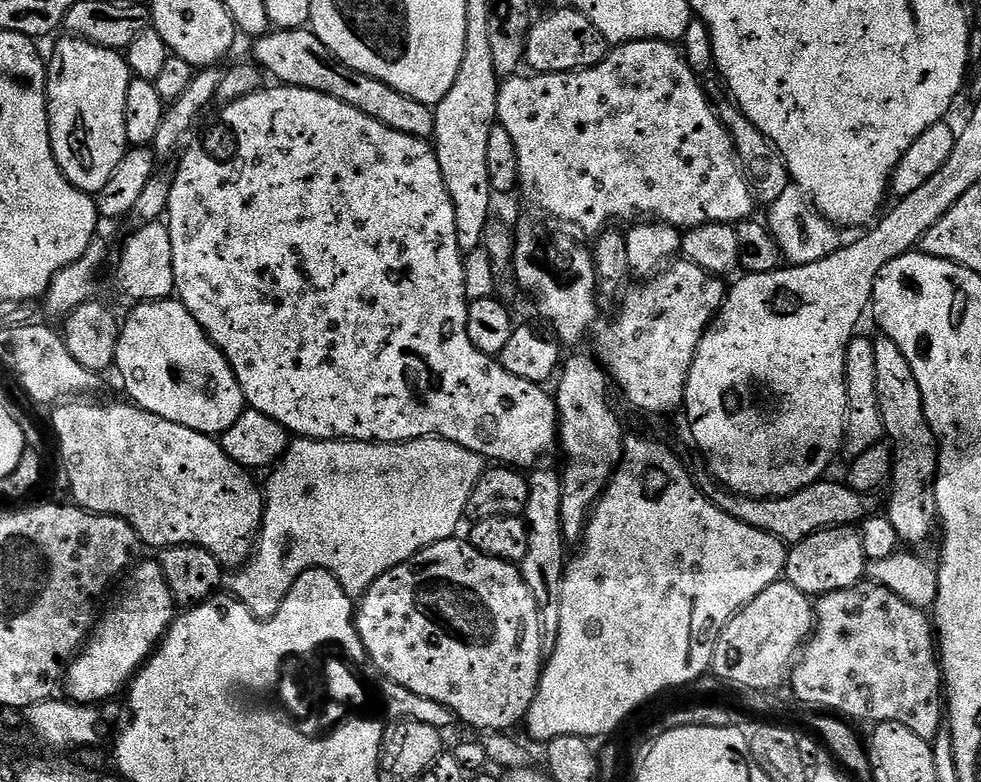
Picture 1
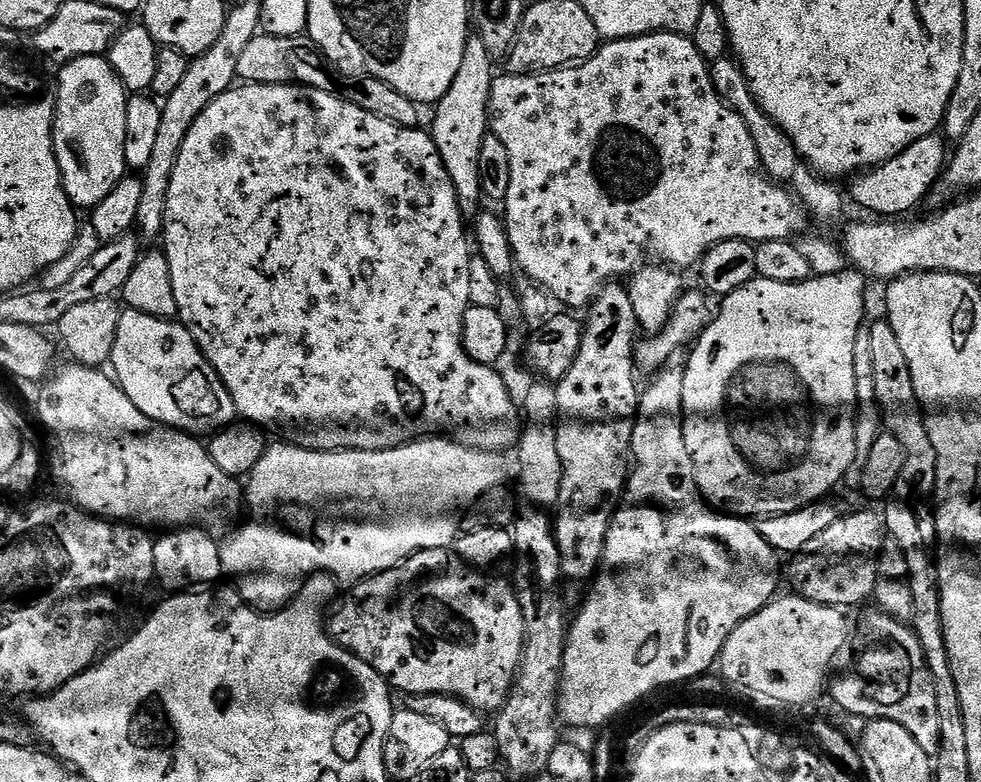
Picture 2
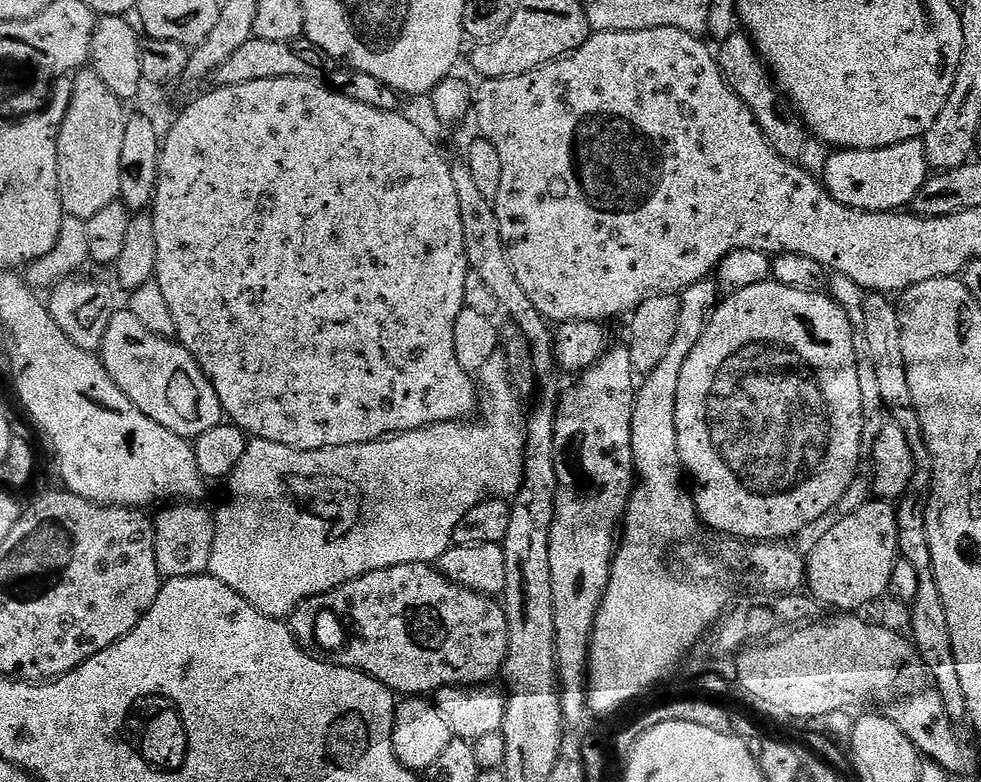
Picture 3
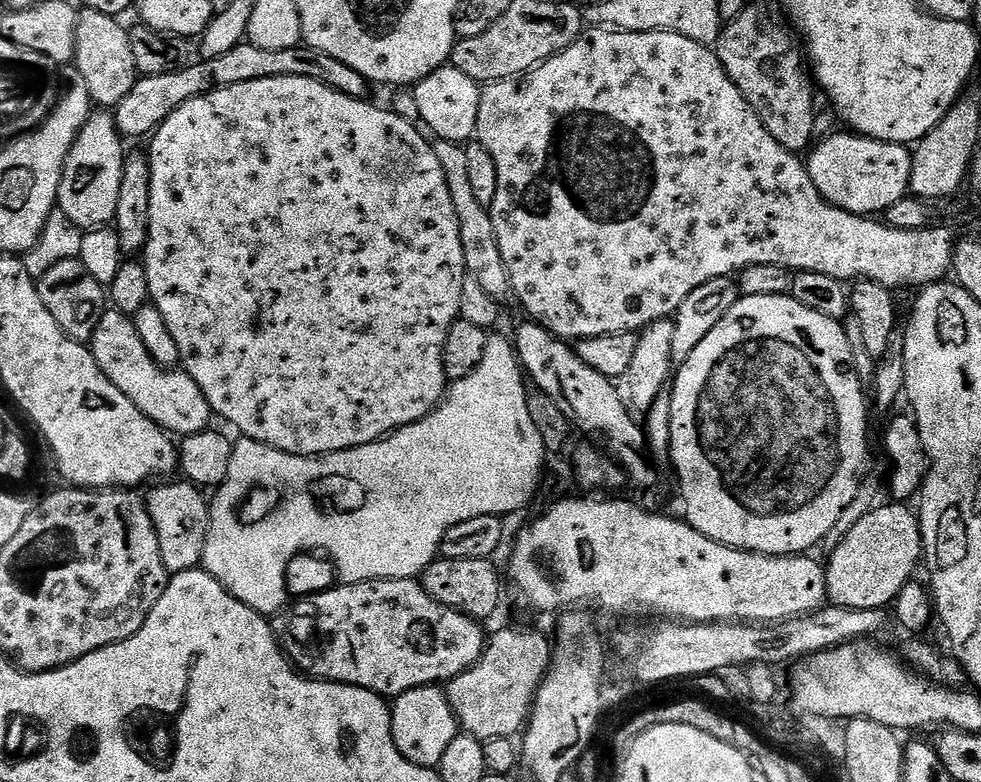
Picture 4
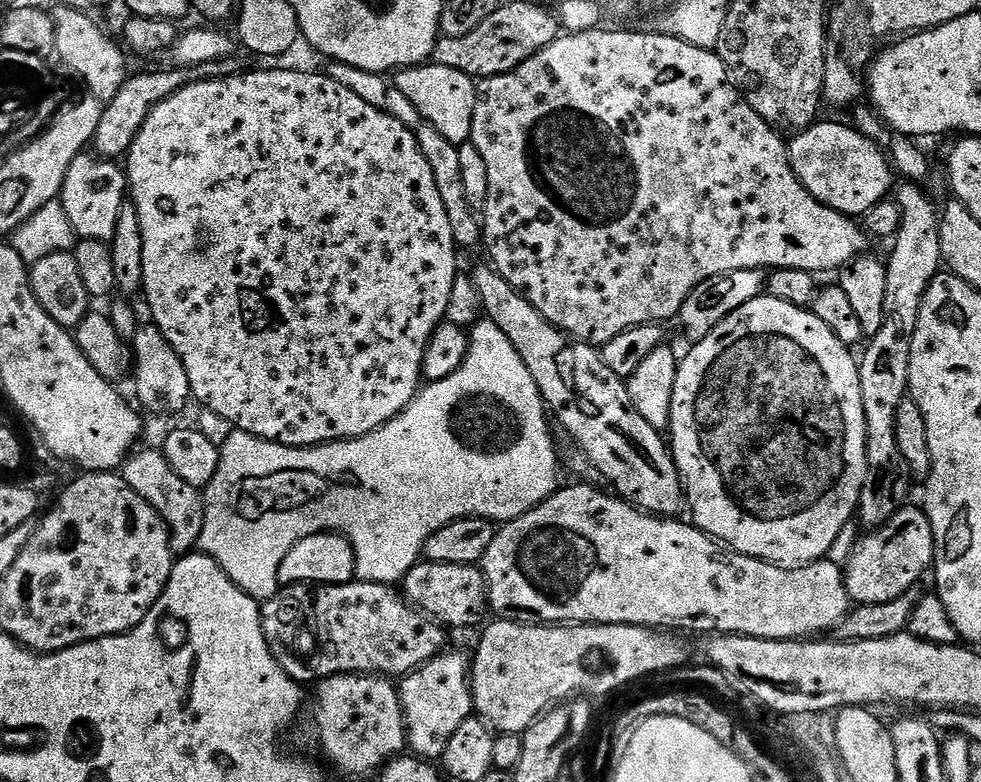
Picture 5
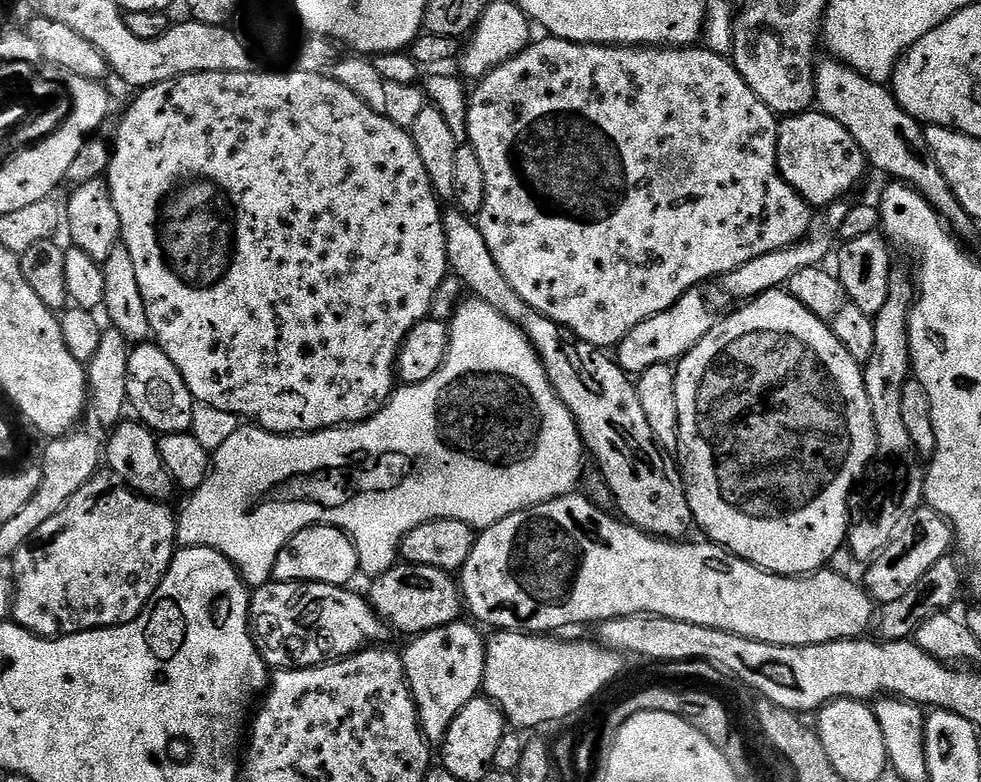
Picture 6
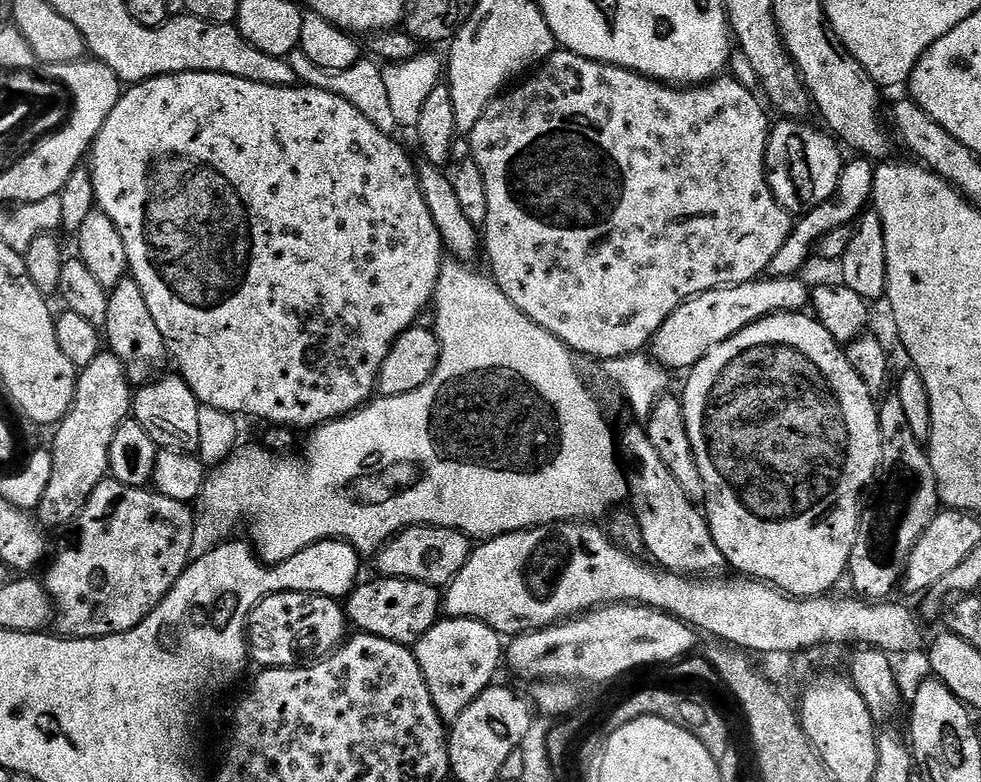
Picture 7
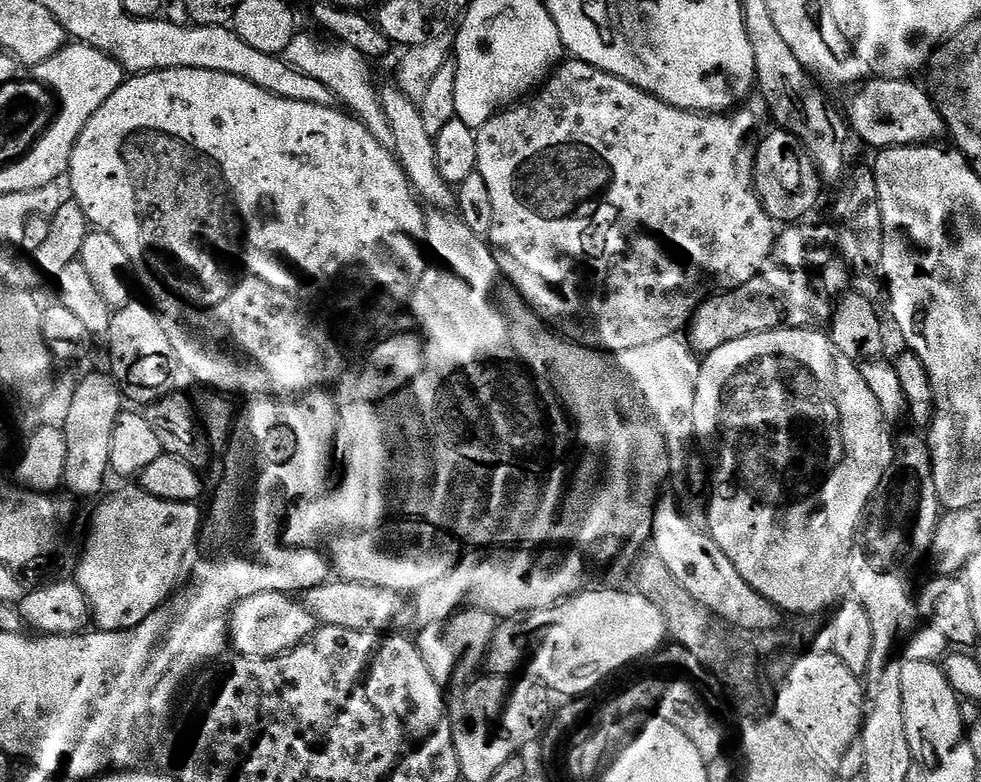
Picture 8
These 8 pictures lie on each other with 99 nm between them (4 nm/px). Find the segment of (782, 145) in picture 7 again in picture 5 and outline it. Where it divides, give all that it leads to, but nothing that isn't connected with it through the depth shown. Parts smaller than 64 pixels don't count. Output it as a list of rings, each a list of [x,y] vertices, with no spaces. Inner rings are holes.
[[[851,123],[811,124],[806,131],[791,137],[788,157],[802,186],[818,202],[849,218],[862,218],[871,208],[889,199],[894,188],[894,169],[885,149],[863,136]]]

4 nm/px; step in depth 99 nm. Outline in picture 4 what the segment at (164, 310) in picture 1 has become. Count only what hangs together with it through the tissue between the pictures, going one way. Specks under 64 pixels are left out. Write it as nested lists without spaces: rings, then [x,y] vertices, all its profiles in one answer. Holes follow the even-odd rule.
[[[115,310],[105,311],[98,322],[98,330],[94,330],[90,341],[92,356],[98,362],[100,369],[148,416],[154,423],[159,424],[165,432],[183,438],[203,432],[214,420],[212,408],[206,402],[206,394],[183,370],[165,370],[154,358],[150,358],[150,350],[142,346],[142,338],[138,338],[133,317],[123,316]]]

